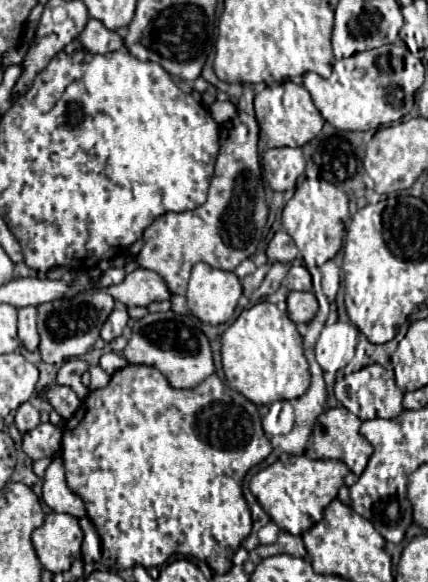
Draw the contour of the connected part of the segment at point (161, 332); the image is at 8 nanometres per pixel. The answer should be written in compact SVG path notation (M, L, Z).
M173 311L165 313L149 313L143 319L135 321L131 339L127 341L121 357L131 365L149 365L165 375L171 387L177 389L193 389L201 381L205 381L213 367L213 355L207 337L199 329L199 321L193 315L177 315Z

